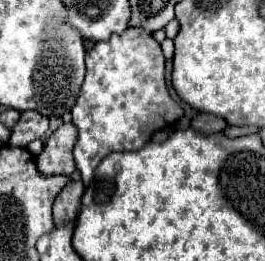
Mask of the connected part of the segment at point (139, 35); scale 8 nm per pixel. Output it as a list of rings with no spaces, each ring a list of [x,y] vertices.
[[[127,28],[105,42],[97,42],[85,56],[87,76],[79,98],[71,108],[73,124],[79,128],[75,164],[83,182],[93,180],[97,164],[111,152],[141,150],[155,130],[175,124],[183,108],[169,96],[165,86],[165,58],[159,42],[141,28]]]

